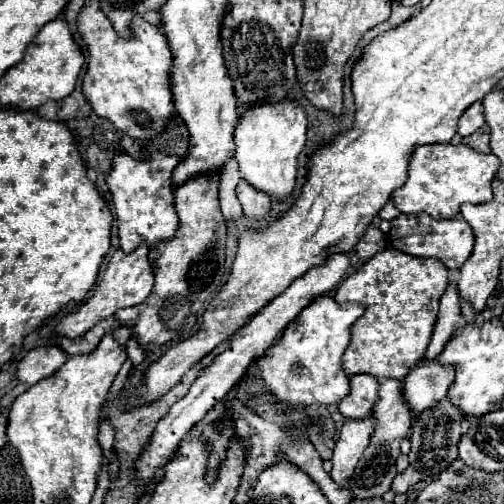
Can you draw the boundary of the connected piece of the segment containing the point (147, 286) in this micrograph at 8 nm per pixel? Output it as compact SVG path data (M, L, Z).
M141 244L141 248L137 248L131 254L125 254L121 250L117 250L113 254L113 258L107 264L107 270L101 278L101 282L97 284L97 288L93 290L93 296L87 298L81 308L69 316L65 316L61 320L61 324L57 326L55 334L57 336L69 336L69 338L79 338L83 336L89 328L93 328L97 322L101 322L107 316L113 316L117 310L121 308L129 308L129 306L137 306L141 304L149 292L153 288L153 266L149 262L149 248L145 248L145 244Z

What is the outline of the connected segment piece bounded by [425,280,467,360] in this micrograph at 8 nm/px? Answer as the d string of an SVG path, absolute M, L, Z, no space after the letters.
M451 280L447 290L441 296L441 308L439 308L431 344L425 352L425 360L435 360L443 352L445 344L451 340L453 332L457 332L459 328L463 328L467 324L465 318L461 316L459 302L461 302L461 296L457 296L457 284L455 284L455 280Z

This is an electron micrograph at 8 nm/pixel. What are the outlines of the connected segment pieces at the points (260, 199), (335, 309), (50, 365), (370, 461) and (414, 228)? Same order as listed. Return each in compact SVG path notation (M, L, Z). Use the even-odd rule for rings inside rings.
M239 180L237 184L237 198L243 206L245 216L249 218L261 218L269 212L271 200L263 192L257 192L251 184L245 184L245 180Z
M319 296L315 298L305 310L299 312L299 316L283 330L277 344L273 344L269 350L265 350L261 356L257 356L255 364L261 370L261 378L265 384L273 390L275 398L289 404L289 406L309 406L309 404L337 404L341 398L349 394L349 378L341 366L341 356L349 344L351 338L351 326L355 320L365 312L363 304L343 304L339 306L335 298L331 296Z
M57 344L37 346L19 362L17 378L19 378L19 382L33 386L39 380L57 372L65 364L65 360L67 360L67 356L65 356L65 352L61 352L61 348Z
M383 380L379 386L379 398L371 412L371 416L375 418L375 432L371 436L371 444L365 448L365 452L361 456L361 460L355 468L353 480L351 480L353 494L359 498L383 496L391 488L393 476L397 474L395 460L401 454L399 444L403 438L409 436L411 422L413 422L413 412L409 412L409 408L405 408L405 400L401 400L401 384L403 384L403 380Z
M401 214L399 218L395 218L391 222L391 232L389 232L389 242L393 248L411 254L411 256L419 256L419 258L439 258L449 270L459 270L463 266L463 262L471 256L473 244L475 244L475 236L471 226L463 220L433 220L429 214L417 214L417 216L409 216L409 214Z

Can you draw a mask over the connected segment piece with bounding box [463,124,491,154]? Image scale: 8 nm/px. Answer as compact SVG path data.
M481 126L477 132L473 132L471 136L465 136L463 138L463 144L475 148L477 152L483 152L483 154L489 154L489 126Z

